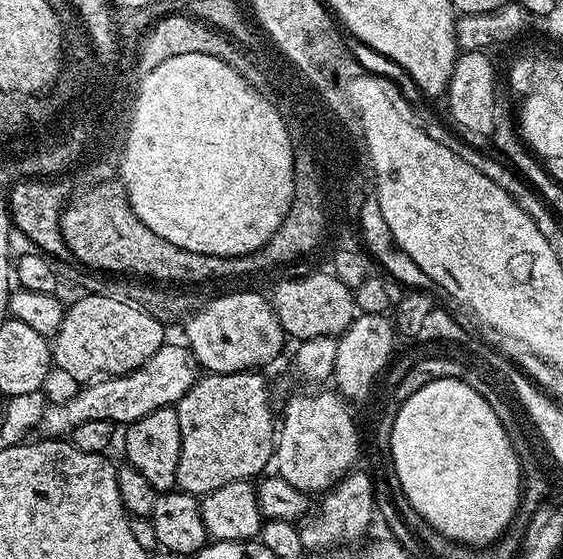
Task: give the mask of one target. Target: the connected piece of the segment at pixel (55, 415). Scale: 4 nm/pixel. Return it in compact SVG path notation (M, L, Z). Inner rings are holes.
M172 340L165 341L163 346L136 370L119 376L101 376L87 384L81 385L77 394L64 398L61 402L52 402L41 409L38 414L38 430L48 440L64 440L71 435L78 424L86 424L86 420L107 420L113 424L131 424L142 420L155 410L164 406L175 407L176 403L190 392L198 377L196 357L187 345L175 346Z

